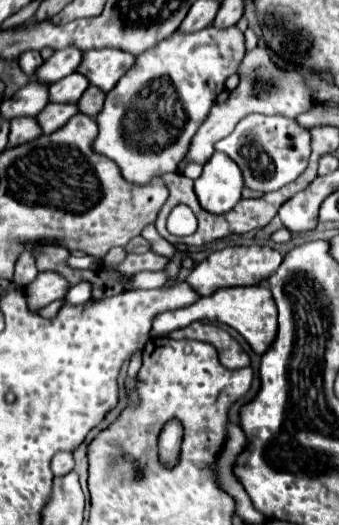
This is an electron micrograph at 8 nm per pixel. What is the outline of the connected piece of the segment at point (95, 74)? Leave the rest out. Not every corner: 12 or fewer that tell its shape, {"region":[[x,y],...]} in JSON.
{"region":[[122,49],[86,51],[78,71],[108,93],[134,65]]}

